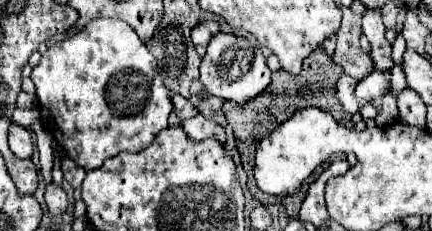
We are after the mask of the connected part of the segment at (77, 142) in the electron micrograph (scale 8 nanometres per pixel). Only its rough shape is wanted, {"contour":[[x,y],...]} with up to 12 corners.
{"contour":[[116,18],[32,70],[42,122],[84,170],[144,150],[172,100]]}

